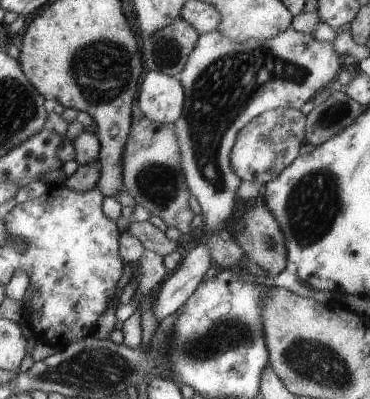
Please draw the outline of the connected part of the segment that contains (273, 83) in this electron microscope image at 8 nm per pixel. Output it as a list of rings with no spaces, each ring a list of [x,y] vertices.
[[[287,28],[285,31],[275,35],[275,37],[270,37],[263,41],[249,40],[243,41],[243,43],[229,41],[229,37],[223,37],[221,33],[217,33],[217,30],[199,34],[193,51],[187,56],[184,68],[176,75],[179,83],[181,83],[181,87],[183,87],[184,100],[181,115],[174,121],[173,127],[175,129],[177,143],[179,143],[179,165],[181,165],[181,171],[185,177],[185,185],[187,185],[189,193],[195,197],[200,207],[202,215],[202,226],[200,230],[202,230],[203,237],[205,237],[205,235],[217,237],[218,232],[221,230],[220,225],[225,222],[229,215],[231,215],[233,209],[235,209],[235,207],[233,207],[235,199],[237,198],[235,191],[237,191],[241,179],[233,173],[233,169],[231,169],[231,165],[229,165],[229,153],[231,153],[231,148],[233,147],[233,143],[235,143],[235,137],[237,137],[239,129],[241,129],[243,125],[247,125],[249,121],[265,110],[275,109],[276,107],[298,110],[306,101],[312,100],[317,93],[326,88],[327,83],[331,83],[336,79],[336,76],[342,69],[341,58],[340,55],[337,55],[337,53],[333,51],[333,43],[331,41],[317,40],[313,37],[312,33],[301,33],[301,31],[295,31],[295,29],[291,28]]]

